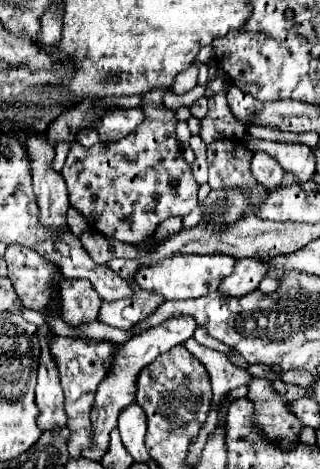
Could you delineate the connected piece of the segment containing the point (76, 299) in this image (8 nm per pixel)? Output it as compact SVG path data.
M63 280L61 282L61 298L63 298L63 314L61 318L73 326L79 328L87 322L97 320L99 312L99 296L87 284L87 280Z

